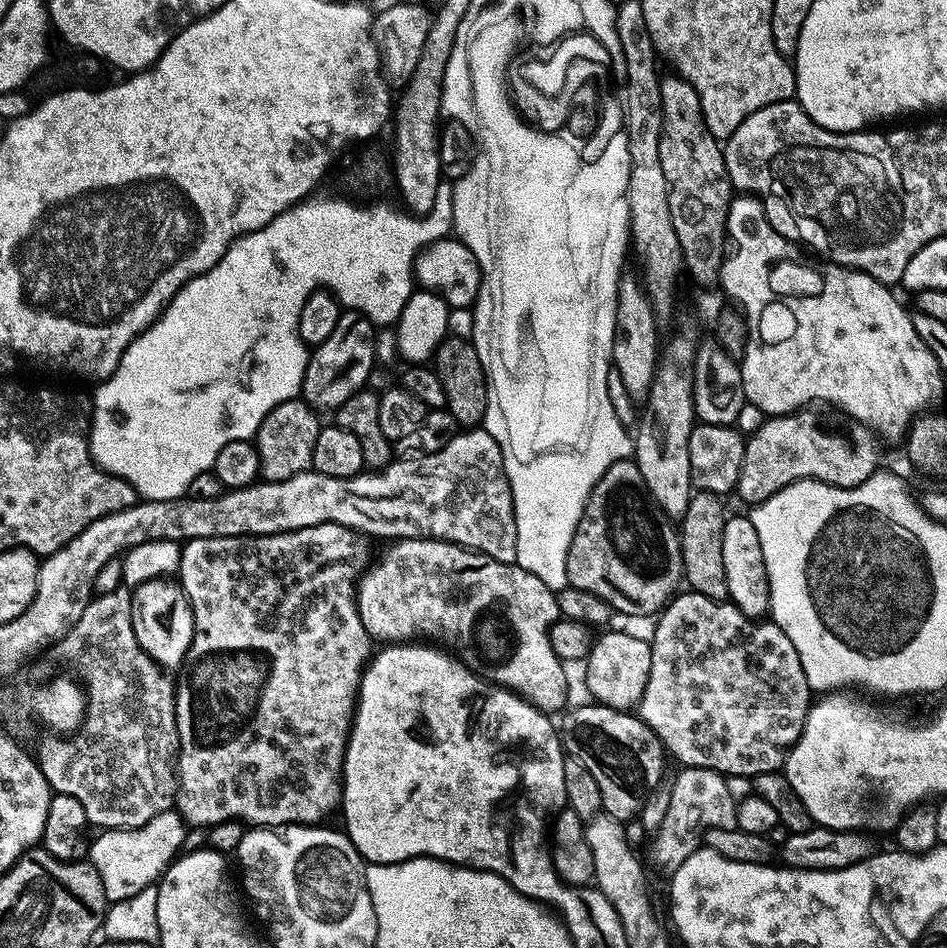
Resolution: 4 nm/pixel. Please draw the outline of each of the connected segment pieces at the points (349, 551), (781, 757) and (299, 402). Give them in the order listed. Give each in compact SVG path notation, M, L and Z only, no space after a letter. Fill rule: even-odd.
M319 524L299 528L293 532L275 532L269 536L198 538L183 545L178 581L184 588L193 610L193 640L178 672L180 681L177 679L174 684L177 741L197 746L217 740L264 740L264 756L272 756L272 736L280 732L280 724L284 724L288 716L292 716L292 724L296 724L296 732L300 732L300 740L296 740L296 748L292 748L292 756L288 756L284 764L280 764L280 760L276 760L276 764L272 764L272 760L264 760L264 772L175 772L174 808L180 813L185 825L220 824L223 820L241 820L244 826L316 826L327 821L324 819L335 808L337 811L341 807L344 751L348 749L348 733L352 730L356 702L360 694L360 680L363 679L364 669L368 667L374 655L374 641L369 636L366 626L362 626L362 618L356 605L358 581L370 564L368 544L369 537L357 532L355 528L347 528L341 524Z
M684 590L672 597L666 607L659 613L655 621L656 629L650 635L652 645L652 661L650 662L650 678L646 682L644 697L638 705L638 715L644 723L649 724L656 732L656 737L669 753L676 755L678 764L686 768L709 768L720 772L725 778L732 776L748 776L754 778L758 774L766 774L783 769L788 750L802 734L808 710L814 700L814 692L807 684L806 674L803 673L802 662L798 658L798 650L793 642L777 624L761 622L759 619L742 614L735 604L723 600L711 600L702 594Z
M300 398L282 402L274 406L270 414L266 414L262 426L254 437L260 459L260 476L265 481L289 480L299 472L307 472L311 469L314 441L318 439L322 427L319 418L321 419L314 409Z

